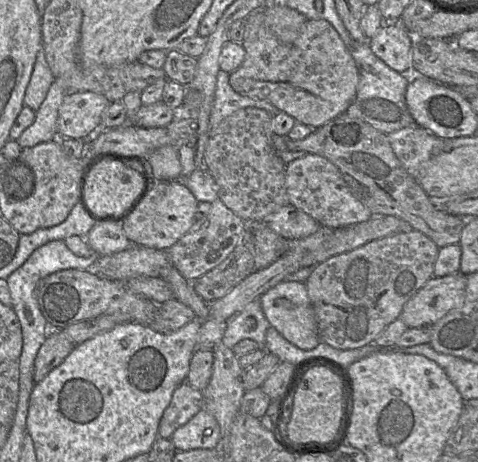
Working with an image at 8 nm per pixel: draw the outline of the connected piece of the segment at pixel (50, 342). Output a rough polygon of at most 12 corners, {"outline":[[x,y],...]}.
{"outline":[[63,329],[53,331],[35,359],[33,380],[42,381],[75,345]]}

